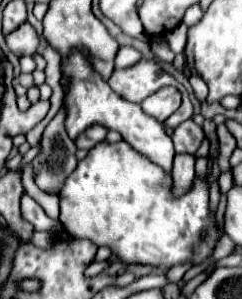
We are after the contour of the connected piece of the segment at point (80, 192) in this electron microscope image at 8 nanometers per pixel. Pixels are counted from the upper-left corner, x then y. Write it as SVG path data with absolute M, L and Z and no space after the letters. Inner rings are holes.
M101 141L91 153L79 161L75 173L67 177L63 191L59 193L61 199L61 223L67 231L77 239L91 239L97 247L111 247L115 255L119 255L125 263L149 263L155 267L173 267L183 261L193 261L195 265L205 261L215 247L219 231L215 227L215 217L209 213L209 187L207 179L195 179L189 193L183 197L171 197L173 179L169 173L159 169L147 157L143 159L141 153L131 149L125 141L109 145ZM207 231L207 237L201 239L201 233Z

